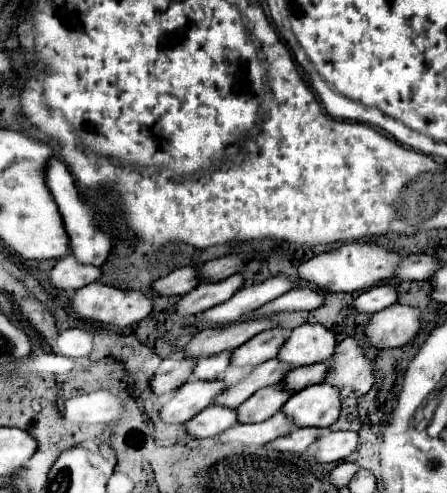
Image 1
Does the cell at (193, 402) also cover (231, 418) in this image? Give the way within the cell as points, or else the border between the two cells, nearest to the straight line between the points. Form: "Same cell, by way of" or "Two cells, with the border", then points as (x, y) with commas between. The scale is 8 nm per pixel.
Two cells, with the border (183, 425), (188, 420), (195, 418), (196, 414), (205, 410), (208, 406), (213, 406), (215, 403)

